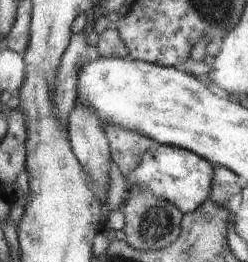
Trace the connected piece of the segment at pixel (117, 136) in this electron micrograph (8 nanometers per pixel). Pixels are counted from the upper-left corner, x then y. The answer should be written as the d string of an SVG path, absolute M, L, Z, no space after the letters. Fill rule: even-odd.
M104 124L108 138L111 159L117 164L121 174L133 181L133 168L141 162L143 154L155 144L149 136L139 134L137 130L123 130L119 126Z

